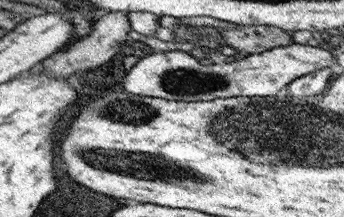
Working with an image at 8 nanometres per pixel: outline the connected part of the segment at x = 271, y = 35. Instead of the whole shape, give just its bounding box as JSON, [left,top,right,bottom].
[219,25,293,54]

